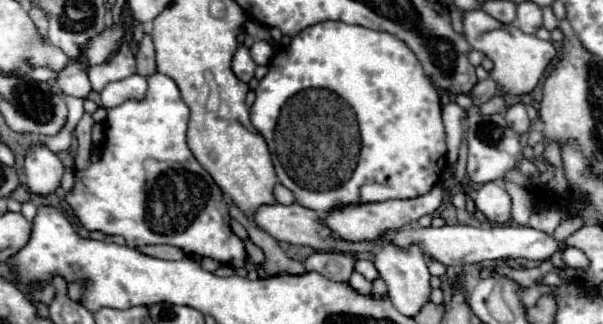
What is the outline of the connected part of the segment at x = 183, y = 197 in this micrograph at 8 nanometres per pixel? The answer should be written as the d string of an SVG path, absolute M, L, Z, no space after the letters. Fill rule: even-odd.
M160 72L148 76L148 94L144 100L126 100L124 104L108 110L106 140L102 144L100 158L98 162L90 162L84 170L74 172L74 188L66 194L66 202L72 206L84 228L100 230L104 234L120 234L132 248L146 244L172 244L186 256L212 258L222 264L230 262L236 268L244 268L246 250L242 240L230 230L224 194L186 144L188 114L190 110L180 98L180 90L172 78ZM146 158L156 158L170 164L168 192L146 192L146 174L142 166Z

